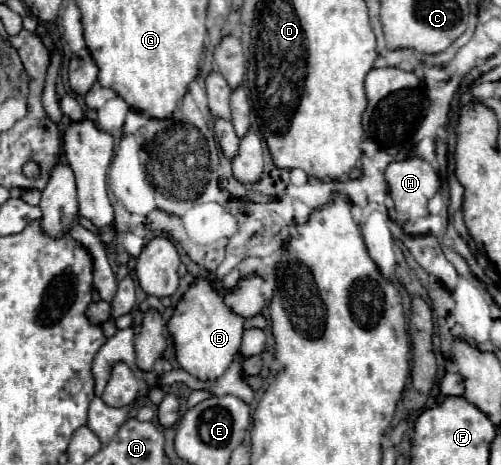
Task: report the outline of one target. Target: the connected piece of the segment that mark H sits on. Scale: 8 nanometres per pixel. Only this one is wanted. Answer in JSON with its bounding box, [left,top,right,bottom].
[386,156,440,222]

